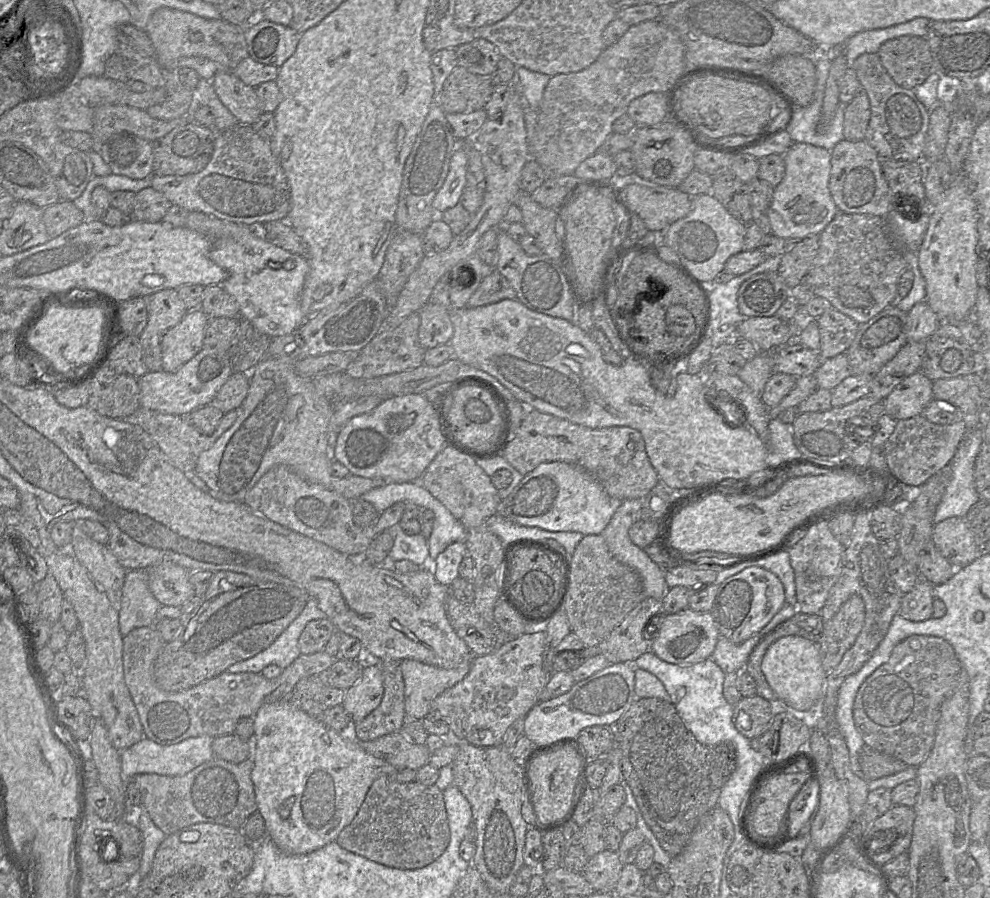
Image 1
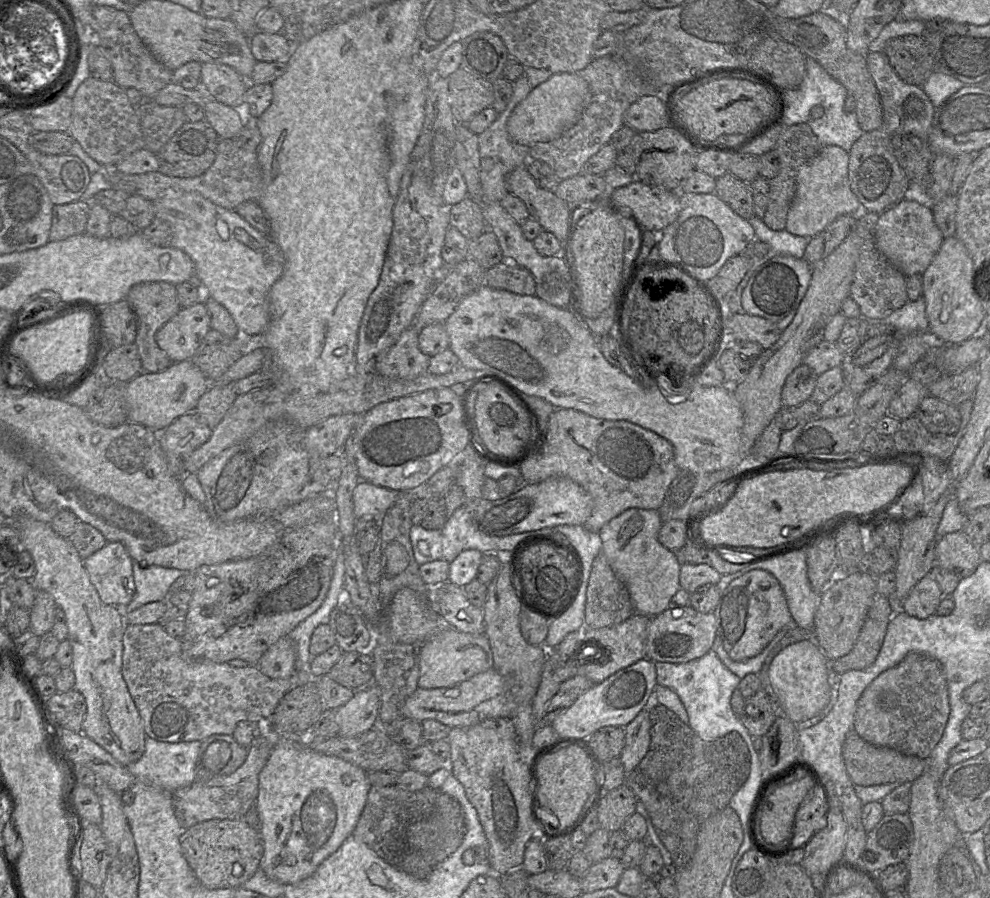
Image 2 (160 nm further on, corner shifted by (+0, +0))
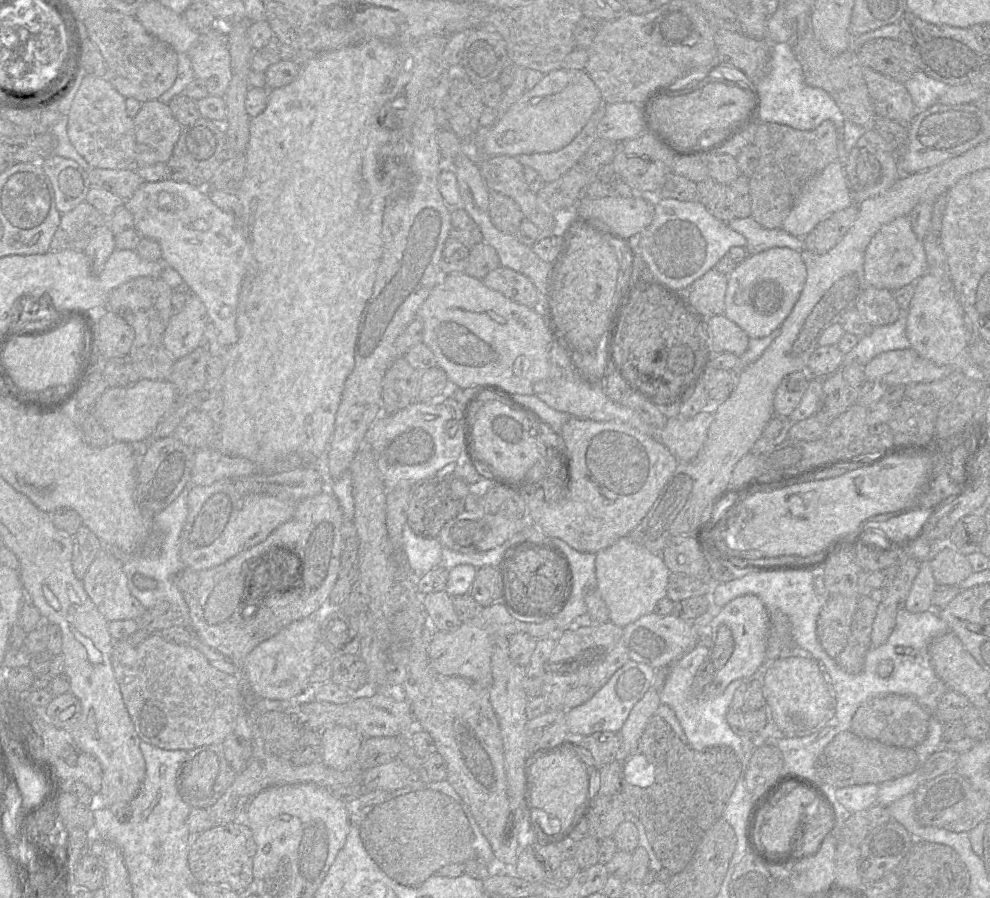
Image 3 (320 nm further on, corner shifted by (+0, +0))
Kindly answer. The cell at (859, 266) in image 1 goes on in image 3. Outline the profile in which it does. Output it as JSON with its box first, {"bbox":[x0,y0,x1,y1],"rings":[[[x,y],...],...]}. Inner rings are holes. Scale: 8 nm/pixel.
{"bbox":[856,285,903,327],"rings":[[[870,285],[866,286],[858,299],[856,310],[872,327],[892,324],[903,313],[892,291]]]}

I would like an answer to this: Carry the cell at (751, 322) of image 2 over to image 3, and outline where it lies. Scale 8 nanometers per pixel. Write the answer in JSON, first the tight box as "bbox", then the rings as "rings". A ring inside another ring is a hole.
{"bbox":[699,314,749,356],"rings":[[[724,314],[699,319],[699,321],[705,324],[708,349],[712,355],[730,352],[741,356],[747,350],[749,336]]]}

